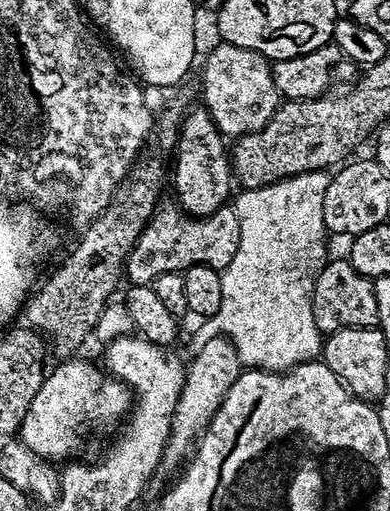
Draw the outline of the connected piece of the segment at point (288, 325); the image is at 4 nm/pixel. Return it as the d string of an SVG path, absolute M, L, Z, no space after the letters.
M319 169L313 173L300 173L296 177L287 177L285 181L276 181L272 185L264 185L261 189L244 189L237 192L234 197L234 208L241 223L241 241L238 243L237 254L230 264L220 274L222 279L222 307L216 314L199 322L200 330L193 335L193 346L199 347L211 337L227 337L238 351L238 359L241 366L248 369L264 369L268 373L283 373L291 371L295 365L302 365L306 361L317 360L322 353L322 334L314 323L314 311L312 310L312 285L314 275L319 273L326 264L329 256L328 249L324 246L324 240L330 237L328 229L324 225L324 196L326 187L330 187L332 173Z

